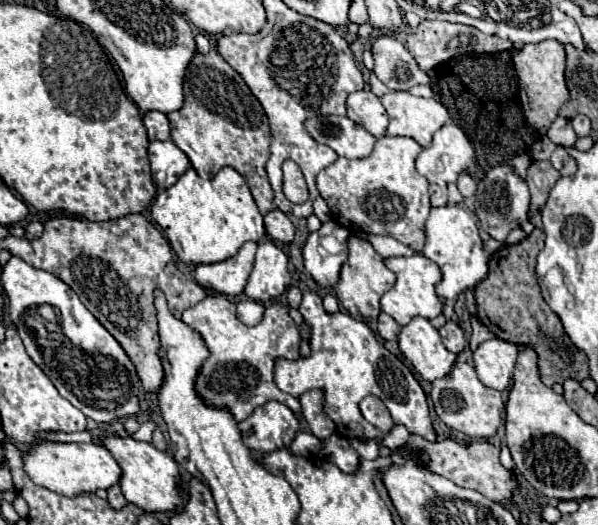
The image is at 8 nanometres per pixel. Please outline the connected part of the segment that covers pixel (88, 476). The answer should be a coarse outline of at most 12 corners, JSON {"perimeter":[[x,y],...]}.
{"perimeter":[[42,441],[24,455],[34,483],[60,495],[120,481],[96,443]]}

